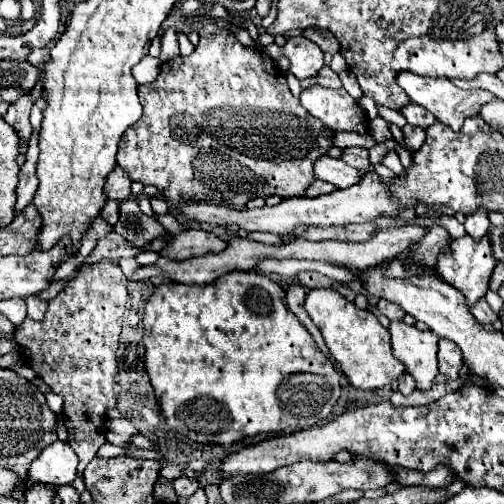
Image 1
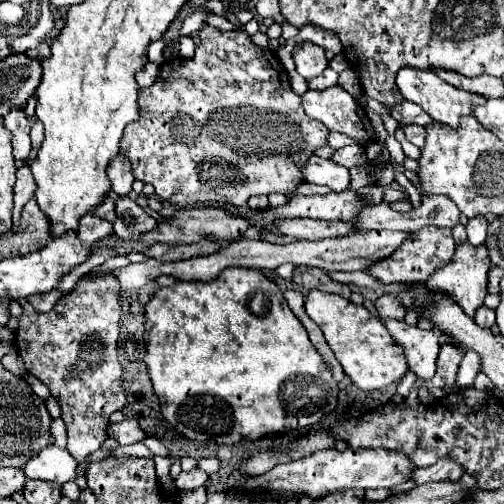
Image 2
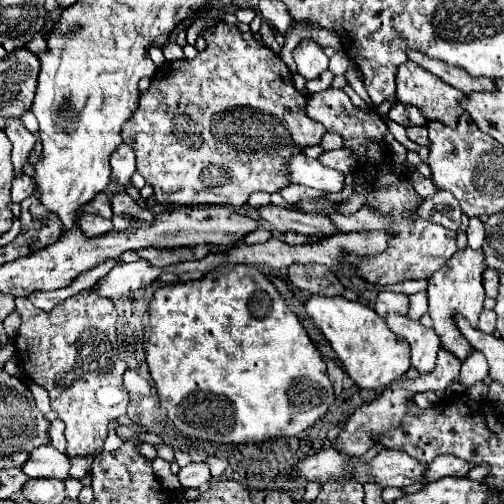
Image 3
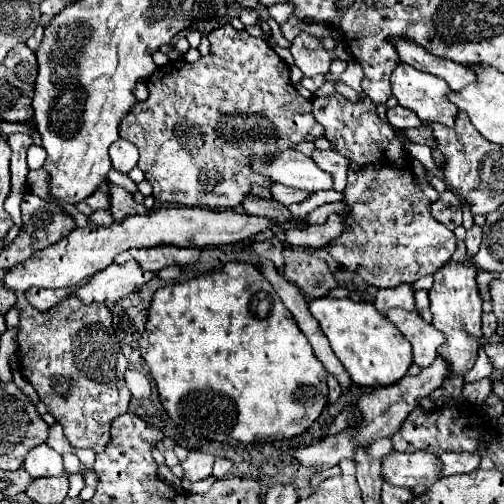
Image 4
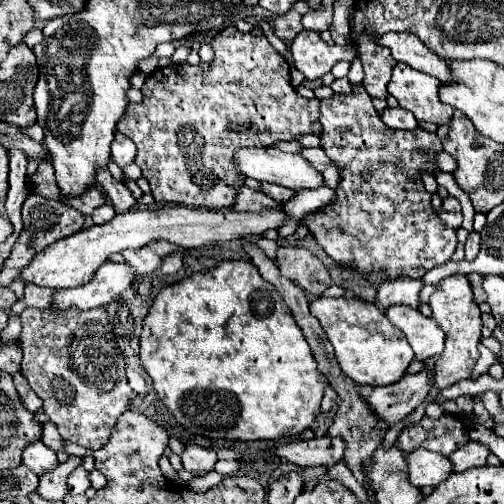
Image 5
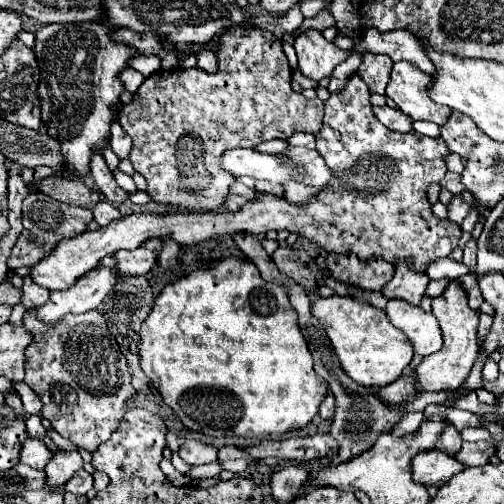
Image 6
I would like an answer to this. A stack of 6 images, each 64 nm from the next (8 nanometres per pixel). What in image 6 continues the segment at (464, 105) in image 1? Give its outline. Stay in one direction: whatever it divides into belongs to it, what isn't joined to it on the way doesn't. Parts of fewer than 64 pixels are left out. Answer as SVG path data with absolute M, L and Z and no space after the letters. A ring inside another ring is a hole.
M396 62L386 88L386 96L390 96L396 106L412 120L428 120L442 126L450 118L452 110L448 106L436 104L430 98L428 86L432 82L434 78L420 72L416 66L408 62Z

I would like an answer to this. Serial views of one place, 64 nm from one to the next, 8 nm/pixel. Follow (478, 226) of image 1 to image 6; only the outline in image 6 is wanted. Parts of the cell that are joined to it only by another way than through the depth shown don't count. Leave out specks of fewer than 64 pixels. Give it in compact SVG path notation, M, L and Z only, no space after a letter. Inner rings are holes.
M470 238L466 248L464 248L464 260L462 260L470 270L476 266L476 240Z

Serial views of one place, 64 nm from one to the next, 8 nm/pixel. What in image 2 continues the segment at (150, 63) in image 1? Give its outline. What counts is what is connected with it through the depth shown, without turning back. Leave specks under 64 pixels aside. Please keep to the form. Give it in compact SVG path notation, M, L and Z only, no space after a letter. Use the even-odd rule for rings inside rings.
M148 61L145 68L136 74L136 80L138 80L138 84L140 86L150 86L150 84L154 84L159 75L159 66L155 63Z

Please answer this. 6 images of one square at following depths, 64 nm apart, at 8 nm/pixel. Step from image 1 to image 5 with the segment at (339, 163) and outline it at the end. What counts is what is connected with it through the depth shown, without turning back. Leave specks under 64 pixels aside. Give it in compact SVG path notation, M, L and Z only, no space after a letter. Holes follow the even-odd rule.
M244 148L236 152L236 160L240 164L240 172L260 182L274 182L292 190L314 190L324 186L324 176L300 154L288 154L276 148Z

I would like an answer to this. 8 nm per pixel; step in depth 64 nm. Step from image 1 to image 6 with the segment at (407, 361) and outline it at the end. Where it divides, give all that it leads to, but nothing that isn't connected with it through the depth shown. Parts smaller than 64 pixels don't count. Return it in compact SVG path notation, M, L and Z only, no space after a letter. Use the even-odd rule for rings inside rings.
M390 300L386 314L408 336L416 354L430 356L442 348L442 332L434 314L426 314L422 308L404 304L402 300Z

